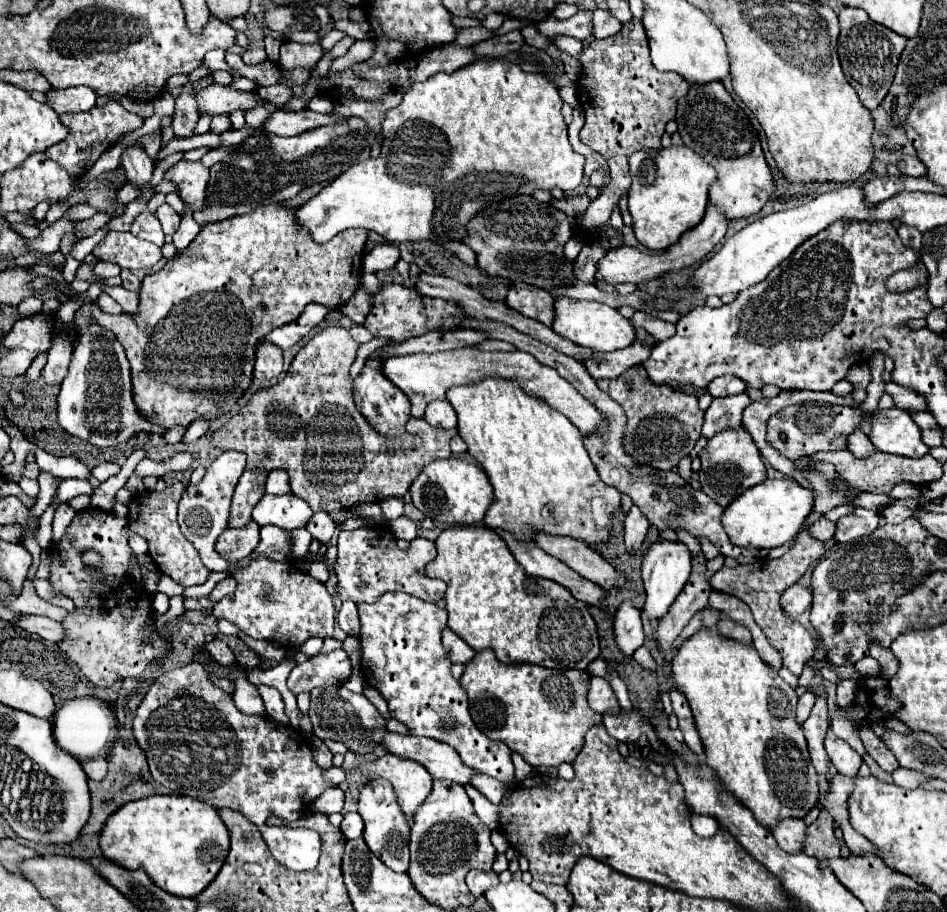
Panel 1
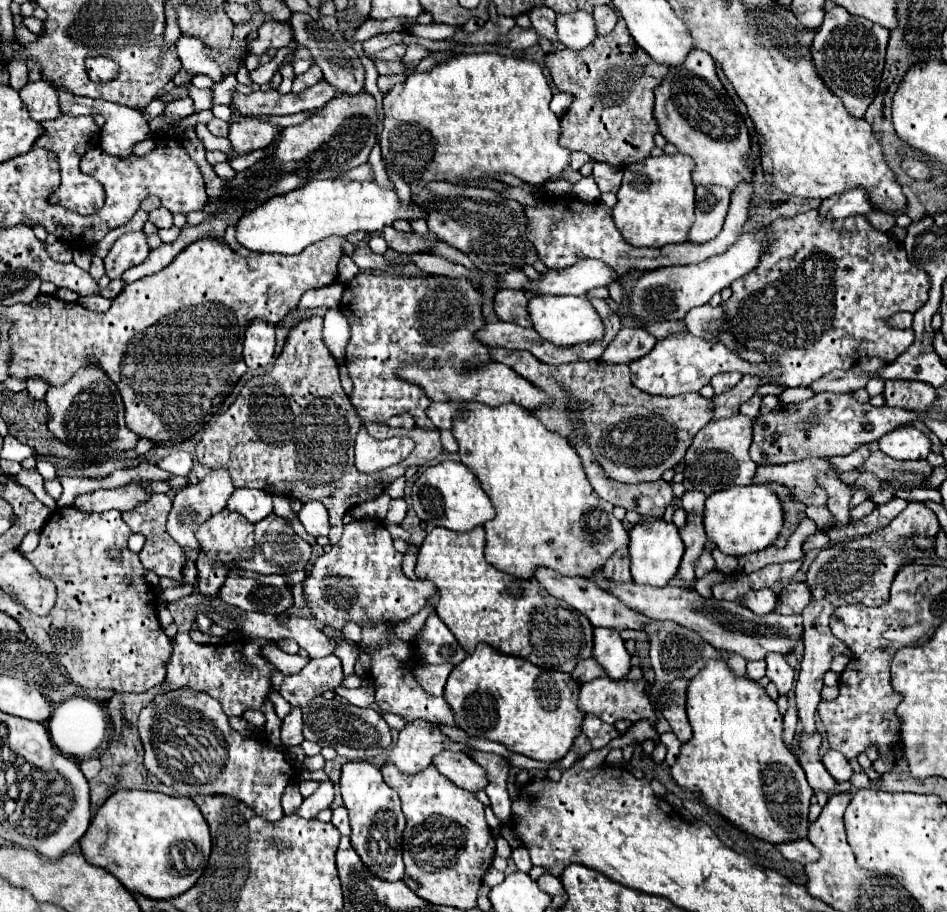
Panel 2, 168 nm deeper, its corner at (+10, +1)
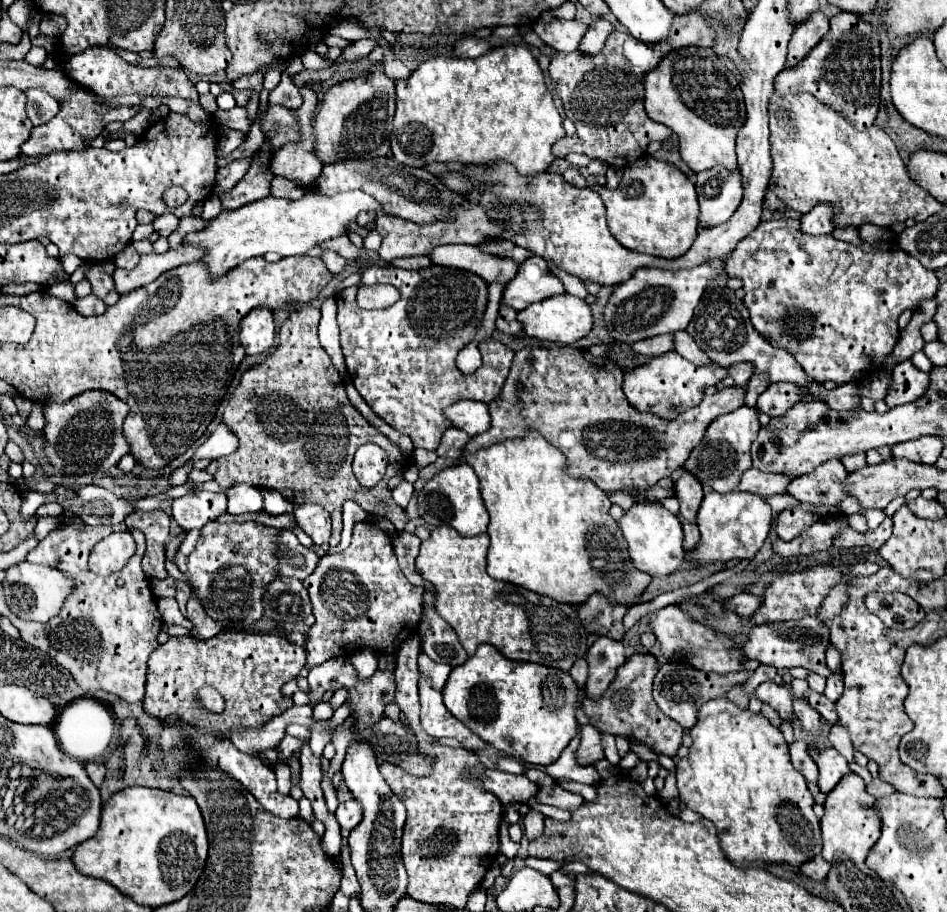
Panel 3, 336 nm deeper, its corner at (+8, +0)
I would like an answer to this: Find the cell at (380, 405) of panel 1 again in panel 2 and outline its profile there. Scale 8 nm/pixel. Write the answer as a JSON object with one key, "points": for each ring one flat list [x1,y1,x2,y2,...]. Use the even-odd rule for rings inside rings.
{"points":[[358,274,344,290,340,300,340,310,348,318,352,326,352,336,346,346,346,364,350,378,354,382,354,390,350,394,350,402,364,422,384,422,390,416,410,412,416,418,416,426,434,428,426,418,426,408,430,400,424,390,400,380,396,376,398,362,420,362,422,366,442,366,454,364,456,368,468,364,490,362,488,346,476,340,476,330,484,326,480,292,466,280,446,278,446,276,428,276,428,278,400,278,388,274]]}

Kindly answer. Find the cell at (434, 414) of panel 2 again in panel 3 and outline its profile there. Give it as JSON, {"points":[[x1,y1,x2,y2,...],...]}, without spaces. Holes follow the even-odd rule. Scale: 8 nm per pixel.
{"points":[[458,401,446,409,446,417,454,427,466,431,470,437,490,429,488,405,480,401]]}

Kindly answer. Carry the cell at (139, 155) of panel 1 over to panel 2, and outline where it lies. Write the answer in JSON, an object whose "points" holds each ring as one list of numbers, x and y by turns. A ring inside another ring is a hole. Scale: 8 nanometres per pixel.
{"points":[[60,90,60,106,62,106,62,112,68,114,68,116,80,116,80,114,102,114,106,118,106,124,102,126,102,140,100,140,100,148,104,152,108,152,110,156,116,156,116,158,126,158,126,156,132,156,132,148,134,144,150,138,150,128,148,128,148,122,144,118,144,114,140,110,134,110,134,108,128,108,128,106,120,106,120,104,112,104,108,100,92,100,92,98,80,98,80,96,74,96,66,90]]}

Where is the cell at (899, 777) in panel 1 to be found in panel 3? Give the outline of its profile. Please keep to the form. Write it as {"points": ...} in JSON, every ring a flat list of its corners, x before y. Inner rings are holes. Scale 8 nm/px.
{"points":[[834,725,832,726,829,734,829,741,831,746,834,747,849,763,854,761,854,748,848,734,844,727]]}

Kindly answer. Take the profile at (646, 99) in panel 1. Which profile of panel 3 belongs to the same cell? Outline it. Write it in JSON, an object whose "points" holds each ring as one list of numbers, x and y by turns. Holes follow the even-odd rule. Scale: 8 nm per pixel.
{"points":[[676,15,672,21,672,31,666,41,658,45,646,45,630,37,630,33,614,31,606,39,604,49,588,57,580,51,572,53,556,53,550,61,550,77,556,81,556,93,564,103,566,117,574,121,576,135,564,137,552,145,552,153,556,157,566,157,568,153,582,153,590,159,600,159,614,169,624,169,636,159,646,155,648,143,670,139,672,131,660,123,654,123,644,113,644,75,652,71,660,59,680,47,698,45,698,47,714,47,716,33,714,25,706,21,706,17]]}

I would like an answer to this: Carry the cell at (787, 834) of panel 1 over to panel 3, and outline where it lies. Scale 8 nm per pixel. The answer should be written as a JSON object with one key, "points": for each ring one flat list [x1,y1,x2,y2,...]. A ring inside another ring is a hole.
{"points":[[818,855,818,857,814,857,812,861,804,863,804,865,800,867,800,871,802,871,804,875,808,875,810,879,814,879,814,881,824,881,826,875,828,875,828,871,830,871,830,865]]}

